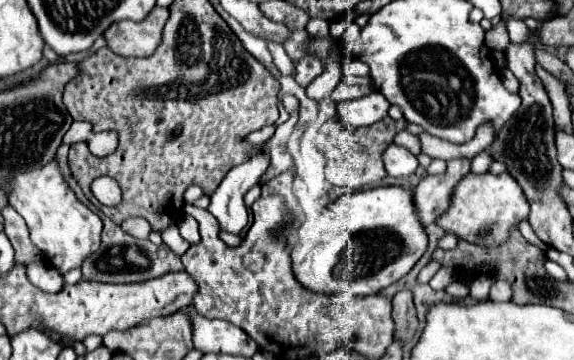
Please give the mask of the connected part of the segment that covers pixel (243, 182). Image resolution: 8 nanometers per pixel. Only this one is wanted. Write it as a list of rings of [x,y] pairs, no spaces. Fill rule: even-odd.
[[[259,151],[247,159],[247,163],[241,163],[233,167],[217,191],[211,195],[211,205],[207,211],[219,221],[223,231],[239,233],[247,225],[247,207],[243,203],[243,195],[259,183],[261,175],[269,167],[269,153]]]

